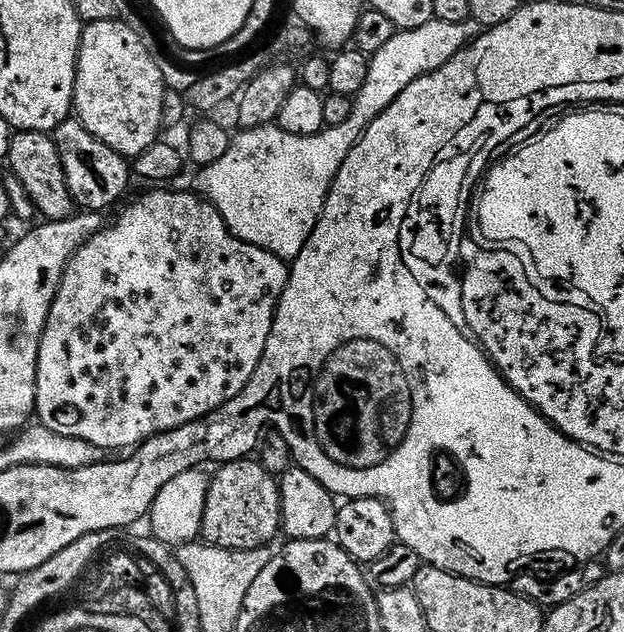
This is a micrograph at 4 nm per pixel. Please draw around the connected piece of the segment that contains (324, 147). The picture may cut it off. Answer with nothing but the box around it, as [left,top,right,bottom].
[197,20,475,263]

